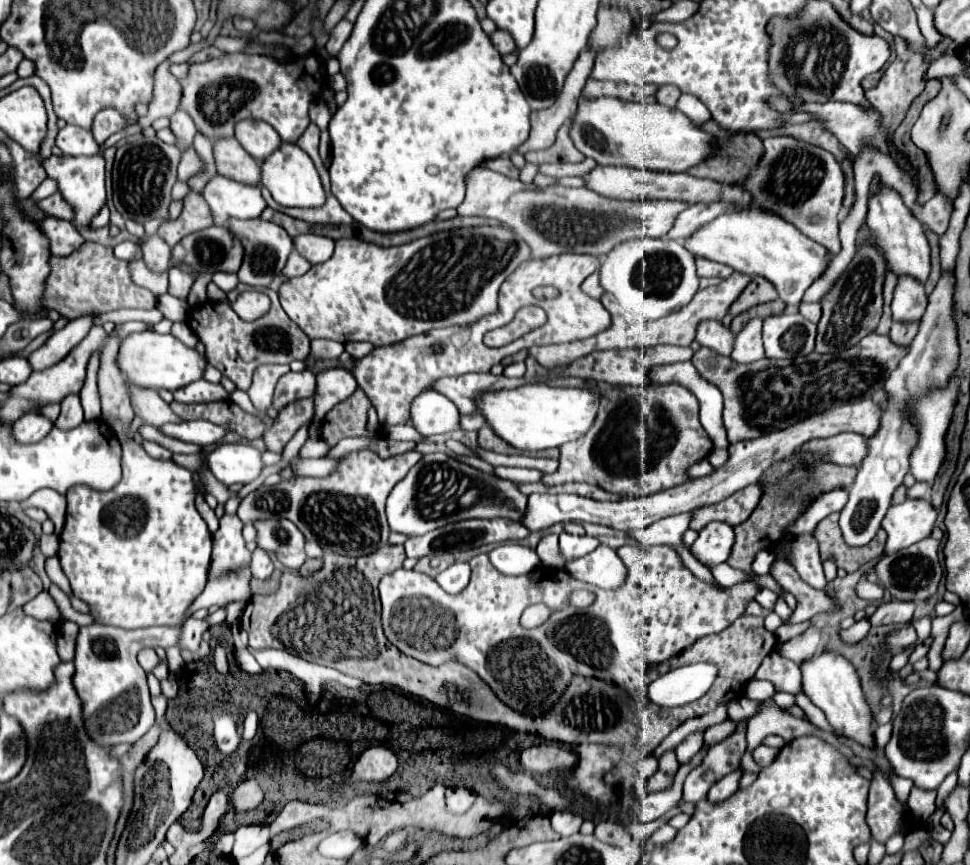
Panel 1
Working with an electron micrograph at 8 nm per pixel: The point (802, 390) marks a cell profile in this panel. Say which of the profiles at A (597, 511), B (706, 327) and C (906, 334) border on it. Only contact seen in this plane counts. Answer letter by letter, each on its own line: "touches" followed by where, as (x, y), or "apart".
A: touches (803, 418)
B: touches (714, 351)
C: touches (896, 344)

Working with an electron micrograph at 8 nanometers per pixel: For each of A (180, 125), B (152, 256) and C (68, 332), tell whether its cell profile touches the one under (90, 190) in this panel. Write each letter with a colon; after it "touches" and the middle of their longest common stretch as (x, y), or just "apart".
A: apart
B: apart
C: apart

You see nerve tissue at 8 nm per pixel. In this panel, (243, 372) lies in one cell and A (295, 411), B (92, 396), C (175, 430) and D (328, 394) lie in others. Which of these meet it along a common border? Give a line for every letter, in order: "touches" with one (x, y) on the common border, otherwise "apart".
A: apart
B: apart
C: apart
D: apart

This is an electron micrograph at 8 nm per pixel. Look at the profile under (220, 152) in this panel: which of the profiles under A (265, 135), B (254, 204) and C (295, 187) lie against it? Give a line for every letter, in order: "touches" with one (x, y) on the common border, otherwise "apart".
A: touches (245, 150)
B: touches (237, 180)
C: touches (260, 173)

